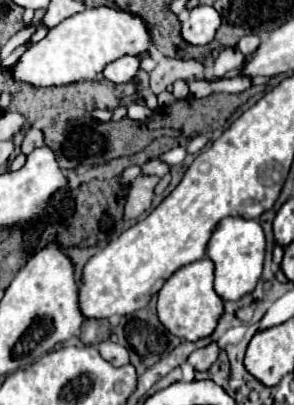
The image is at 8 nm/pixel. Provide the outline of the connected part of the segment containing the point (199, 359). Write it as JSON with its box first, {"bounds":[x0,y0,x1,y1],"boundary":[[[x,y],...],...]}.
{"bounds":[188,341,220,371],"boundary":[[[212,341],[210,345],[202,347],[202,349],[196,349],[190,357],[188,357],[188,363],[194,365],[196,371],[206,371],[220,355],[220,347],[216,341]]]}

